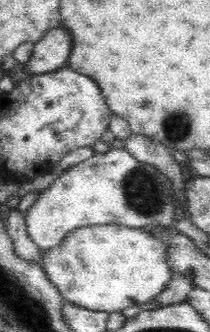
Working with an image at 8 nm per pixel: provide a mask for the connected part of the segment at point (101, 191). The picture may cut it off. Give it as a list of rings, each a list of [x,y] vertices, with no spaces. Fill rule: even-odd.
[[[112,148],[63,171],[24,213],[29,238],[44,252],[56,247],[72,230],[89,225],[123,225],[171,229],[182,215],[180,195],[153,165],[134,159],[126,148]]]

